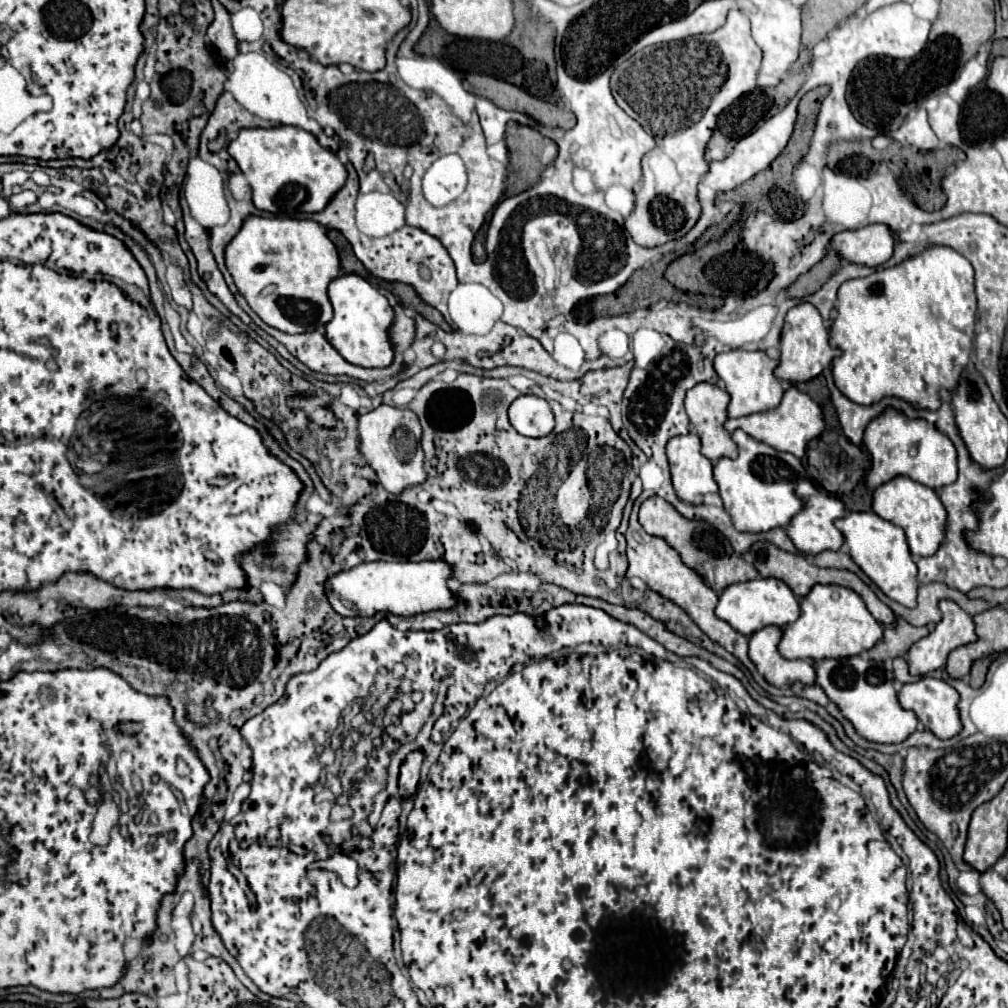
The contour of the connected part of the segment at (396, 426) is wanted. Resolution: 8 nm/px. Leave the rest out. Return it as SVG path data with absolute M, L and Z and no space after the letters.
M380 405L378 409L366 413L358 421L360 431L360 451L370 461L370 467L380 477L384 489L392 495L400 495L406 487L420 485L426 481L424 471L424 451L420 447L420 421L410 409L398 409L390 405Z

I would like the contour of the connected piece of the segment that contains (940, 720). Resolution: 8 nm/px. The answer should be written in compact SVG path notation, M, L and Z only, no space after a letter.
M922 677L922 679L914 681L914 683L908 683L898 693L900 705L904 709L908 709L908 711L914 711L918 721L926 729L930 729L938 739L950 739L950 737L960 733L962 723L960 723L958 709L956 709L958 699L960 699L960 695L958 695L958 691L954 687L950 687L946 681L934 679L934 677Z

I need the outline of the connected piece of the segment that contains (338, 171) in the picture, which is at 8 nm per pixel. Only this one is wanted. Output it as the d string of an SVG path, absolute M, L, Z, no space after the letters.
M278 125L270 129L242 129L228 145L228 153L252 187L254 205L274 215L318 213L326 207L330 195L346 183L346 167L340 163L338 155L324 149L312 133L300 127Z

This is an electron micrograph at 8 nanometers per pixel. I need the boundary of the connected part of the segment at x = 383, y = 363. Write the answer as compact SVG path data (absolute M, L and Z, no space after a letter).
M340 275L328 285L328 297L334 307L332 321L326 323L328 343L352 365L358 367L388 367L394 359L392 343L388 339L388 327L394 311L388 299L374 289L360 275Z

